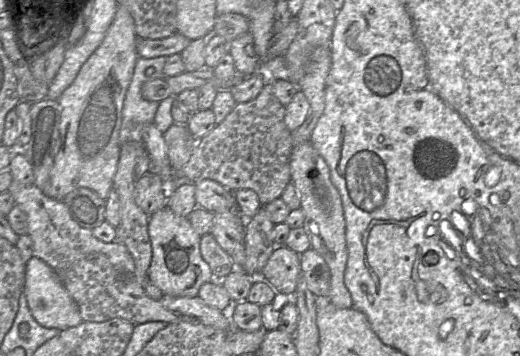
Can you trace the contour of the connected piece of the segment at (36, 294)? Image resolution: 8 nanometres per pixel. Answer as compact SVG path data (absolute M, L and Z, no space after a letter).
M38 257L26 263L24 292L34 319L45 328L65 330L82 322L79 309L54 270Z

